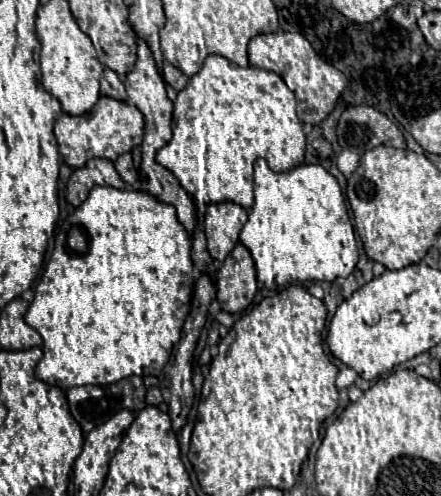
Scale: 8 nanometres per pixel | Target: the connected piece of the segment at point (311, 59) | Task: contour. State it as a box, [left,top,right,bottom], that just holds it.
[249,29,345,125]

